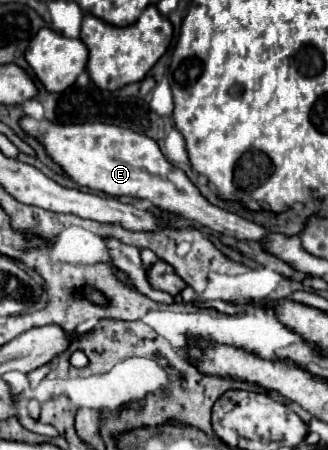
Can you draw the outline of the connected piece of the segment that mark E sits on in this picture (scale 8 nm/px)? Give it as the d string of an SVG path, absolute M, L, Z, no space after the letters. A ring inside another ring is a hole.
M24 116L20 124L24 132L36 136L46 146L46 152L52 156L52 160L58 162L64 168L64 172L80 186L86 186L96 192L106 192L110 196L132 196L150 200L154 206L162 210L174 212L218 234L234 236L238 240L260 242L270 232L268 228L254 224L238 214L212 206L188 180L188 176L180 168L176 168L170 160L164 158L158 144L148 136L110 124L60 126L48 120L34 120L30 116Z

